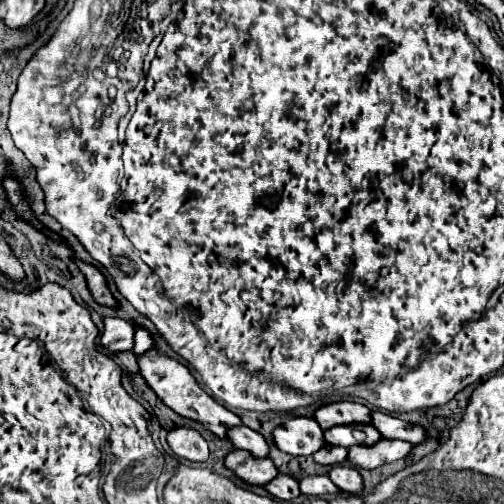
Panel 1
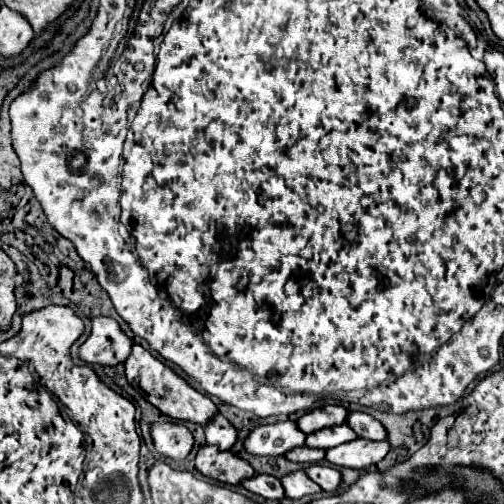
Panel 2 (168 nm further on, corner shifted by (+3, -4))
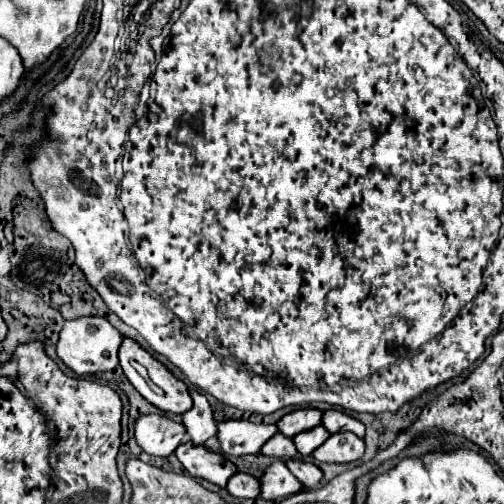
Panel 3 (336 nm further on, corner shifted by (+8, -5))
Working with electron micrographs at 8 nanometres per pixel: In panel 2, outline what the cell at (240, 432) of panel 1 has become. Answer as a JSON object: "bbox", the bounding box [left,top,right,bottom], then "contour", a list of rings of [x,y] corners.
{"bbox":[205,414,237,450],"contour":[[[217,414],[217,418],[205,426],[205,440],[207,444],[215,444],[219,450],[231,450],[237,442],[237,428]]]}

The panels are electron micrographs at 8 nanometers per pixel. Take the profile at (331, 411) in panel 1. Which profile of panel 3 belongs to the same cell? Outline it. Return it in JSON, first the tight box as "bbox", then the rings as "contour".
{"bbox":[276,409,322,437],"contour":[[[296,409],[288,415],[284,415],[276,423],[276,427],[280,429],[282,435],[292,437],[292,435],[298,435],[300,431],[308,431],[308,429],[320,425],[320,415],[322,413],[318,409]]]}

